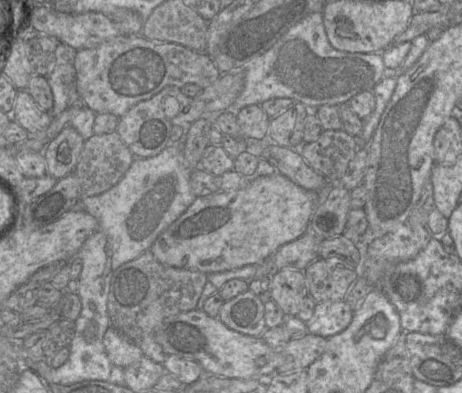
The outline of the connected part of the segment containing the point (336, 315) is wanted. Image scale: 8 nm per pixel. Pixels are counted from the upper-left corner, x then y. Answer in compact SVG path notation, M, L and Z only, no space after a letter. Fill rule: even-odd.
M344 299L329 300L317 303L313 316L305 323L309 333L329 338L345 330L353 314Z

